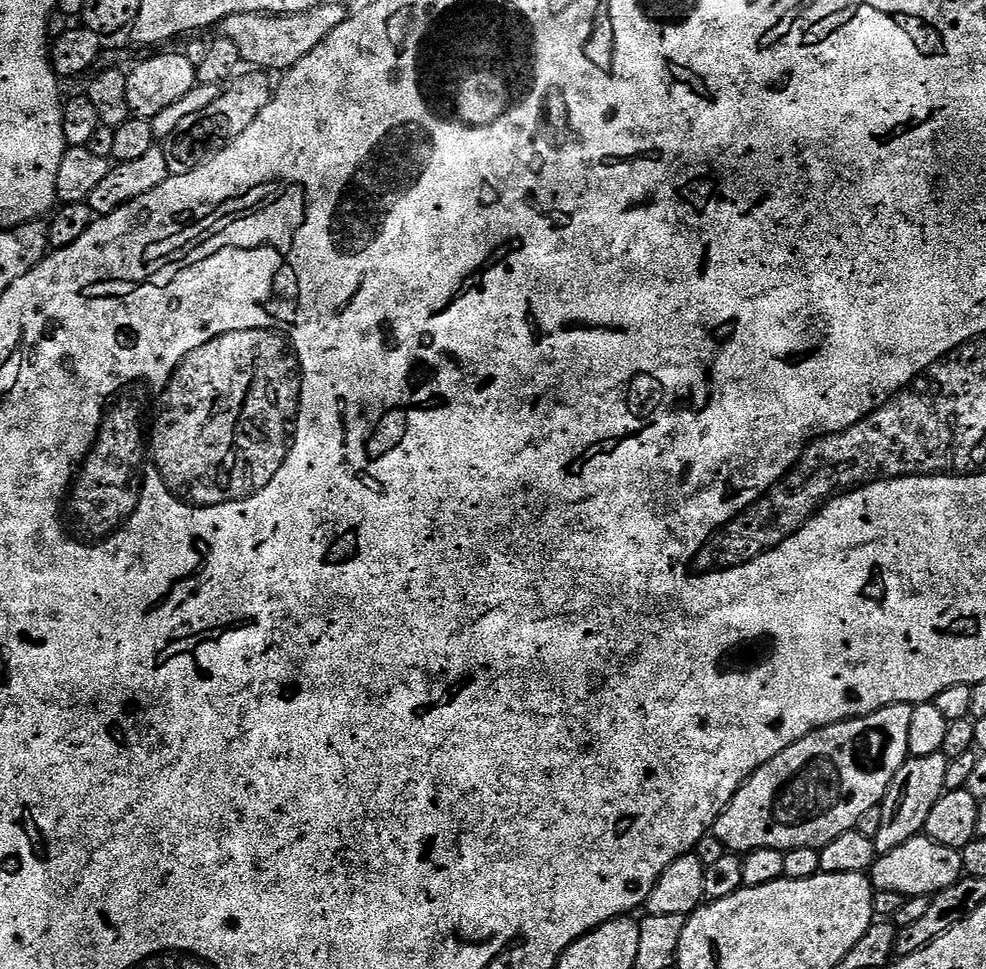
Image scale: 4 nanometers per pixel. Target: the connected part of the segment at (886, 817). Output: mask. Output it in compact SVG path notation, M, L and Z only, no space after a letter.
M935 752L929 756L912 756L894 774L894 782L890 782L888 793L884 795L884 803L878 809L880 825L874 831L877 853L883 854L902 846L902 842L910 842L910 838L921 835L926 826L926 818L930 818L930 810L944 795L946 789L946 772L949 759L943 752Z

